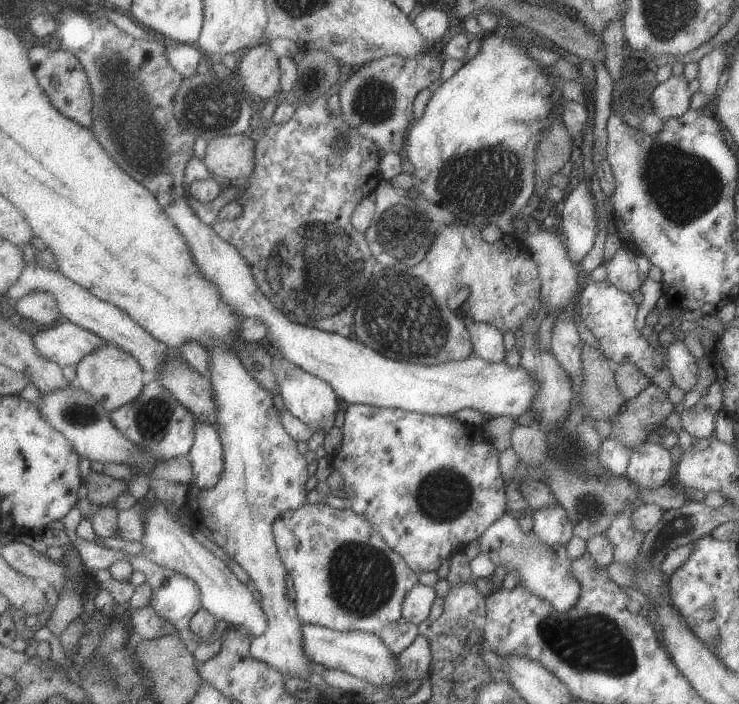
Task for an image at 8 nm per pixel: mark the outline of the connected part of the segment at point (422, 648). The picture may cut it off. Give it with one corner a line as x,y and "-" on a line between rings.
419,635
409,648
406,648
398,658
399,674
407,682
422,678
424,681
432,667
432,660
434,659
431,641
423,635

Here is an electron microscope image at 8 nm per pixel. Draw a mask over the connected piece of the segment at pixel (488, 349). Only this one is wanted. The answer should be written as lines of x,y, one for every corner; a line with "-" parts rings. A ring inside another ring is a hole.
477,321
468,324
468,332
473,342
473,354
491,363
500,363
504,360
506,351
500,330
493,325

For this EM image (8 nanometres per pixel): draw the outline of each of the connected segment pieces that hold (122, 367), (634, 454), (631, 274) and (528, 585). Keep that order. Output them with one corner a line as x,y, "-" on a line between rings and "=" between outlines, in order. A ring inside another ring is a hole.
111,343
89,353
76,367
76,382
89,391
111,413
126,404
135,402
146,387
145,369
125,349
=
645,441
629,453
623,476
638,487
659,488
668,484
674,476
671,460
675,454
659,443
=
623,247
603,264
607,270
606,279
609,284
626,293
639,290
639,286
642,283
634,256
635,252
=
506,512
483,531
479,539
479,552
485,554
494,566
503,566
507,572
515,572
518,584
530,593
546,600
557,612
569,610
579,598
579,581
570,573
572,558
564,544
545,544
531,530
525,532
518,523
517,516

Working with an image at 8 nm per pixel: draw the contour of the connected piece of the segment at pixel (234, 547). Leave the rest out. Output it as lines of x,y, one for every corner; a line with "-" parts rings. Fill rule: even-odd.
221,348
217,349
209,349
212,354
211,366
212,366
212,385
214,386
216,392
216,403
219,405
218,410
218,431
220,432
220,437
222,438
222,443
224,444
225,451
225,470
223,471
223,476
221,482
218,482
215,485
215,488
210,489
202,489
198,486
191,486
190,494
189,494
189,509
190,512
192,510
200,510
201,516
203,520
192,521
193,525
200,529
209,540
214,542
217,546
219,546
225,554
229,557
233,558
248,574
249,577
255,582
255,586
260,591
262,595
262,602
264,611
266,612
268,618
268,629
265,631
265,634
261,636
253,637
252,644
250,646
251,654
270,664
272,667
278,668
286,678
297,677
298,676
307,676
307,674
311,674
311,664
315,664
312,662
310,657
305,654
303,648
303,633
302,626
304,625
304,621
299,618
298,608
296,607
296,601
291,600
289,596
287,596
287,584
285,584
285,580
287,580
287,567
283,562
282,556
279,552
279,547
276,541
276,536
274,533
274,522
281,516
285,511
297,510
302,506
307,504
307,480
309,480
309,462
305,460
305,456
303,456
303,446
300,445
298,441
294,439
290,435
290,432
287,432
285,426
283,426
283,421
279,410
277,410
277,406
275,406
275,402
273,402
273,395
266,389
263,388
262,384
259,384
258,380
255,380
254,376
251,376
249,369
246,365
243,364
243,361
235,351
231,349
221,350

